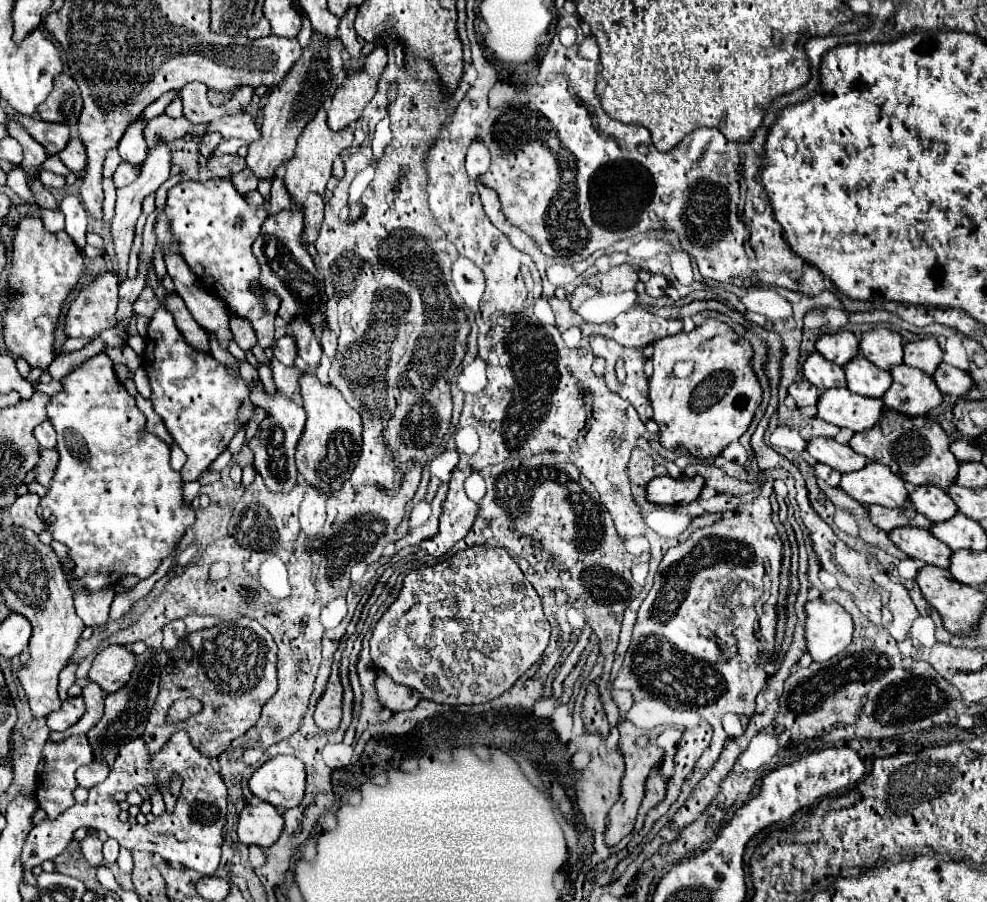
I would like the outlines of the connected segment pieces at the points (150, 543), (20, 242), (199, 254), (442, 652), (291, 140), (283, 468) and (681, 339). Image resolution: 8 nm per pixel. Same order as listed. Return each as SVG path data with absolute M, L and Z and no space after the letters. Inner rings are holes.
M99 353L91 359L87 359L83 365L79 365L75 371L71 371L63 381L63 391L53 395L49 405L47 405L47 415L49 421L53 425L53 429L57 431L57 451L59 451L59 463L53 475L53 481L45 493L45 497L41 497L41 507L49 509L51 515L55 517L53 523L47 523L47 531L53 535L55 541L67 545L67 559L71 559L75 565L69 567L65 571L67 583L71 587L71 591L97 591L97 589L105 589L107 585L115 585L119 583L123 577L127 575L135 575L139 579L147 579L151 577L157 567L163 563L165 557L169 557L173 553L173 549L179 545L179 541L183 539L183 535L187 533L187 529L191 529L191 525L195 523L195 509L191 503L185 503L183 499L183 481L181 475L177 471L171 469L169 465L169 445L165 441L161 441L157 435L145 433L145 415L137 409L135 399L127 393L127 389L123 387L123 383L117 379L115 369L113 369L113 361L105 355Z
M25 217L13 233L11 273L7 279L7 301L3 315L3 339L9 353L25 359L31 367L47 369L55 359L55 327L67 295L85 275L81 249L65 233L49 233L41 219Z
M209 179L205 183L181 181L169 191L165 211L171 221L171 233L179 241L181 255L201 285L219 297L229 313L251 321L261 347L273 345L273 321L279 309L279 297L271 291L255 297L249 287L251 281L259 279L259 265L251 253L251 245L259 237L267 211L249 205L229 179Z
M473 545L473 547L467 547L467 549L455 553L453 557L449 557L449 559L445 559L445 561L433 565L433 567L411 571L403 579L403 589L399 591L397 599L383 613L383 617L377 621L377 625L373 629L373 635L369 639L371 661L373 661L375 669L387 673L395 683L401 683L401 685L407 685L411 689L417 689L423 699L429 699L429 701L435 701L435 703L445 703L445 705L477 705L477 703L489 703L491 699L499 697L501 693L511 689L513 683L533 663L537 663L541 659L547 643L549 643L549 623L547 623L547 619L543 615L539 595L535 593L533 585L525 579L525 575L519 569L519 565L509 557L509 553L503 547L491 547L491 545Z
M313 31L309 45L303 49L299 61L289 69L285 75L285 81L281 85L275 85L267 105L263 109L263 127L261 127L261 139L257 143L249 145L249 153L245 157L247 169L253 171L257 179L271 179L275 175L275 169L293 157L293 149L297 143L297 137L301 135L301 129L315 117L319 107L325 107L333 93L337 91L337 75L343 71L343 59L341 59L341 39L329 39L317 31Z
M261 379L255 383L251 391L251 401L265 409L265 419L259 423L259 429L255 437L249 443L249 449L253 453L255 469L265 479L265 485L271 491L291 491L297 483L297 467L295 467L295 447L301 437L301 431L305 427L305 409L297 405L293 399L285 397L281 391L275 391L269 395L261 383Z
M707 319L691 333L677 333L653 343L653 375L649 377L649 401L653 407L653 421L659 425L659 443L665 449L687 449L693 457L717 457L731 441L737 441L749 427L755 409L761 403L761 387L751 369L751 345L747 339L733 333L733 329L717 319ZM677 363L691 363L691 373L677 377L673 371Z

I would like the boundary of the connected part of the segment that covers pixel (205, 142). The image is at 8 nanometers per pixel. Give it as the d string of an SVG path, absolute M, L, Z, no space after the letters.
M205 133L201 137L201 145L199 145L199 151L203 157L211 157L211 153L217 149L217 145L221 143L221 133Z

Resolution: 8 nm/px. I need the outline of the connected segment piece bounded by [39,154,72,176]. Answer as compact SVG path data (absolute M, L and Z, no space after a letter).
M57 154L48 156L47 159L42 163L39 171L41 170L52 171L63 176L67 176L69 173L72 173L71 170L65 167Z

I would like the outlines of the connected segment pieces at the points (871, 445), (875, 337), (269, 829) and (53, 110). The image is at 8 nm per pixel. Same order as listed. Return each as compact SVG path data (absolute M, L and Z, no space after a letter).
M891 409L883 411L881 421L873 429L853 433L849 447L869 461L891 467L897 477L913 487L935 485L947 489L957 479L957 459L949 451L949 439L945 431L939 427L939 423L927 421L925 417L905 417L903 413L893 413Z
M873 327L861 335L859 353L879 369L889 371L893 365L903 363L903 339L891 329Z
M247 803L239 813L237 835L245 845L269 847L273 845L283 829L283 817L271 803Z
M61 73L53 81L53 91L47 97L43 105L37 109L39 117L49 123L67 123L69 127L75 129L77 117L81 113L81 93L75 81Z

